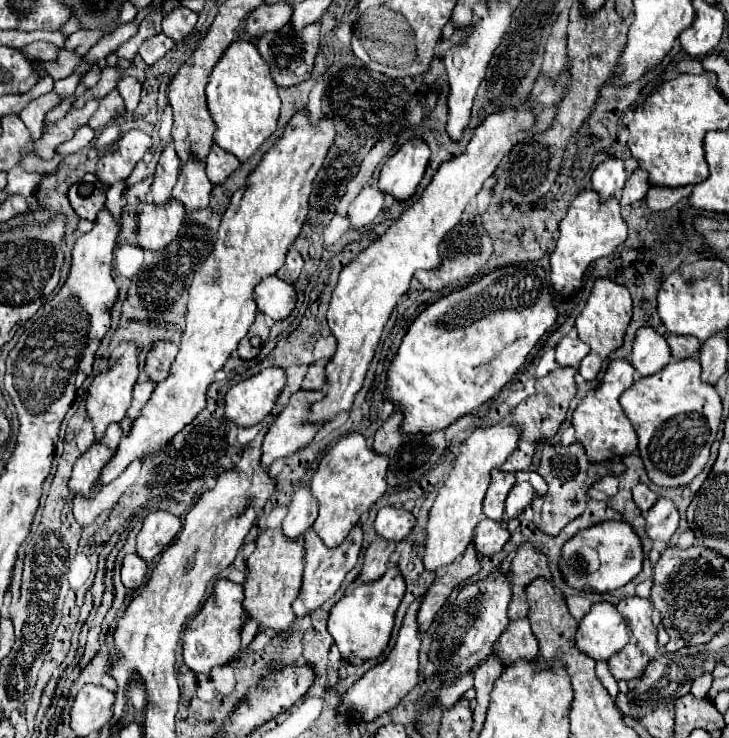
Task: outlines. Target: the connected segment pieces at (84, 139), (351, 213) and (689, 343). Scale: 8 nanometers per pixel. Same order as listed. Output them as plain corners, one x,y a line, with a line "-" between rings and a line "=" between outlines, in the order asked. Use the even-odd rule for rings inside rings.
80,125
80,127
76,127
74,137
72,137
70,141
60,143
60,147
56,147
56,153
62,155
62,157
68,157
68,155
80,151
82,147
86,147
94,137
96,137
96,135
94,135
94,131
92,131
90,125
=
366,185
348,209
348,219
352,227
358,229
364,225
370,225
374,217
380,213
380,209
384,207
384,199
386,195
376,185
=
668,335
666,341
672,349
674,359
692,357
692,355
698,355
698,351
700,351
700,341
698,339
688,339
688,335

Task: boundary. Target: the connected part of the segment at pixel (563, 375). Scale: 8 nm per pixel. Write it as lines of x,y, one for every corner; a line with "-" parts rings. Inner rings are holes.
556,367
554,371
550,371
546,377
536,379
536,391
534,395
530,395
528,399
524,399
510,415
512,425
520,427
520,443
516,447
516,451
510,455
510,459
500,467
502,471
526,471
530,467
534,449
538,441
550,441
556,431
560,429
562,421
566,419
566,411
568,411
568,403
570,399
576,395
576,383
574,383
574,375
576,369
574,367

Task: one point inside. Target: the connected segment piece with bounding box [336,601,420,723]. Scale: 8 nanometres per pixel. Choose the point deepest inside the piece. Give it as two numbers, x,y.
380,689

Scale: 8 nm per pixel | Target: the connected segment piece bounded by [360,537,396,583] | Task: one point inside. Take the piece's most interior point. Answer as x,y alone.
376,557

